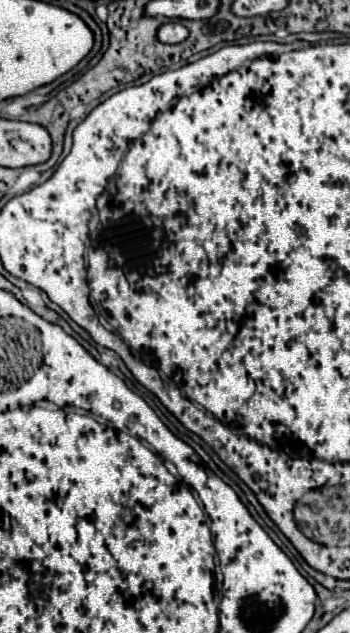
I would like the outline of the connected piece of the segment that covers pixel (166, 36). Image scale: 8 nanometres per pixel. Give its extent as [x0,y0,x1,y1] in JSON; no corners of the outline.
[158,22,188,44]

